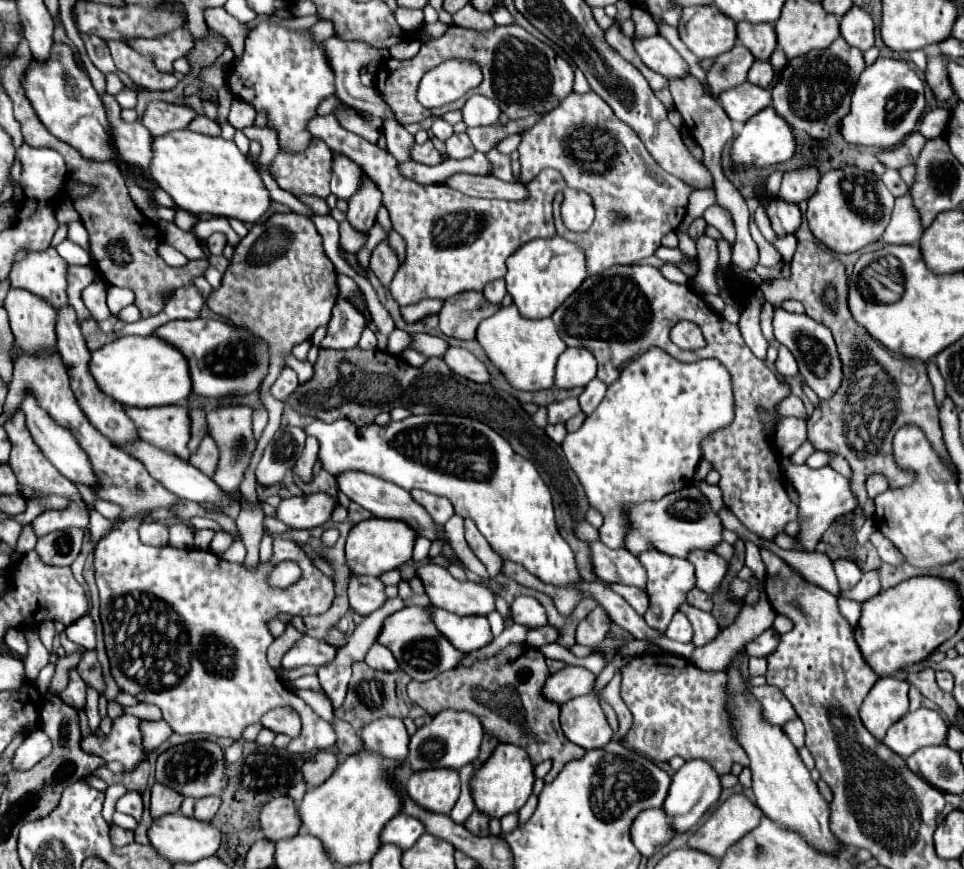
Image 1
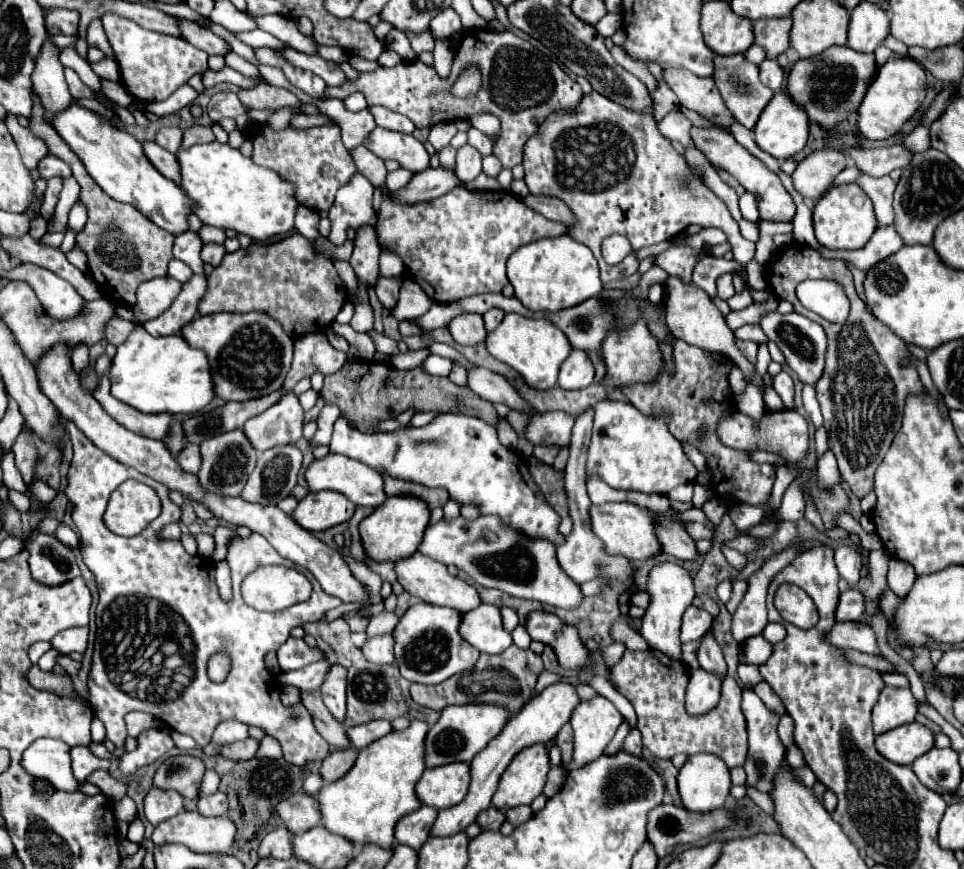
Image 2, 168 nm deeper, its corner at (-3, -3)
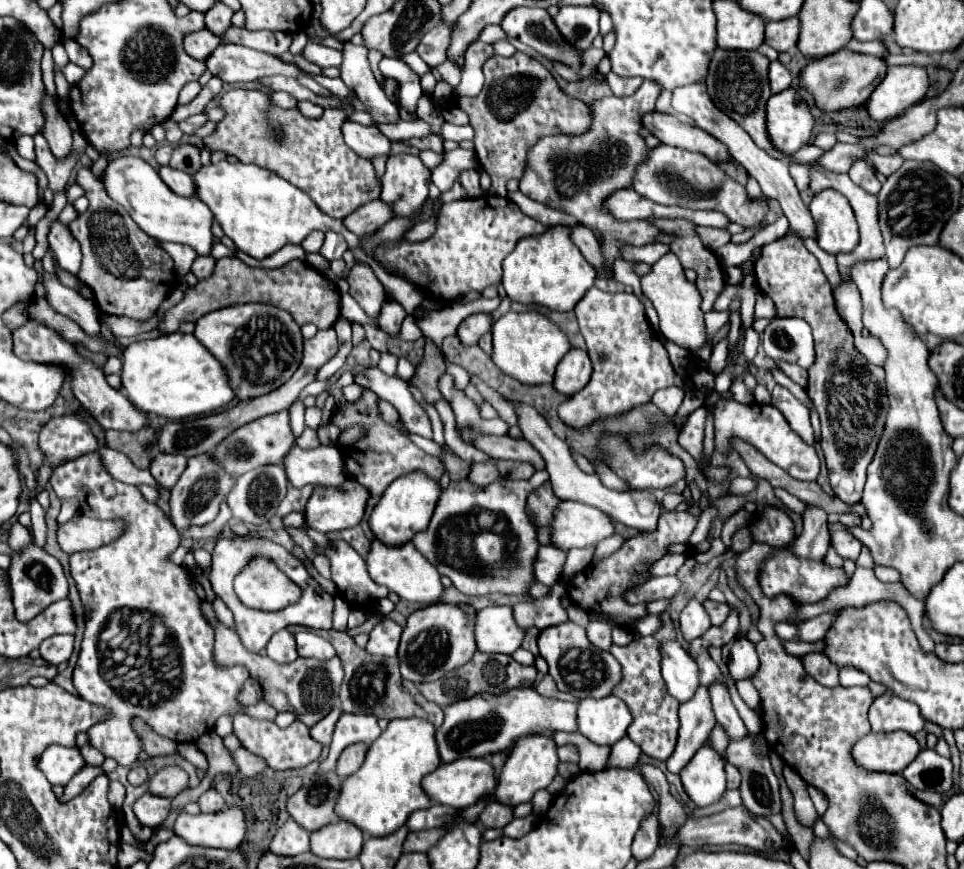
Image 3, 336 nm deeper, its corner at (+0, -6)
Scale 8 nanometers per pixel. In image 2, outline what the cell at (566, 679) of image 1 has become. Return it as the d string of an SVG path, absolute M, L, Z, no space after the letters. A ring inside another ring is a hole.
M556 683L556 685L546 687L538 697L534 697L528 705L524 705L522 711L518 711L510 719L510 723L506 725L506 731L502 731L494 741L490 741L490 745L482 753L478 753L478 757L474 757L474 761L470 763L472 783L470 783L468 795L464 797L462 803L454 805L454 807L448 807L448 809L442 809L438 813L438 819L430 829L430 837L450 837L450 835L456 835L456 833L464 831L470 823L474 823L478 813L492 805L490 801L492 801L492 795L498 789L498 781L500 781L504 769L514 759L514 755L520 753L524 747L530 747L534 743L552 741L556 737L556 733L562 729L562 725L570 721L570 715L572 715L574 707L578 703L580 703L580 699L578 699L576 689L572 685Z

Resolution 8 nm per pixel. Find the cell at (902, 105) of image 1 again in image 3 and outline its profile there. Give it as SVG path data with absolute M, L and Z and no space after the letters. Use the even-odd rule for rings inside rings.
M889 66L881 84L873 90L867 112L875 122L887 122L923 100L927 94L927 72L921 66Z

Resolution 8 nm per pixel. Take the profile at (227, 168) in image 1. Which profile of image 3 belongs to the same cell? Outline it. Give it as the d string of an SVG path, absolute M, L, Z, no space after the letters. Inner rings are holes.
M221 160L217 164L201 166L193 180L197 188L195 196L211 208L225 236L229 236L239 250L253 258L271 256L289 242L301 244L301 240L313 230L337 230L347 234L339 220L323 214L305 192L281 176L275 176L275 172L267 168Z

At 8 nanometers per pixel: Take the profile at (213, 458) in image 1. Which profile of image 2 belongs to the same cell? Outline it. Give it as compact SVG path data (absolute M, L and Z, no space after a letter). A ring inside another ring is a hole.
M186 445L186 447L180 451L180 455L176 457L178 465L180 465L186 473L196 473L196 471L198 471L198 465L202 463L198 449L200 449L198 445Z

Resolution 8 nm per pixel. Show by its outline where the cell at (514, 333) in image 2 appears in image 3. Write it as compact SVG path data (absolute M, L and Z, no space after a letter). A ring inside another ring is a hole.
M507 312L493 324L493 362L505 374L523 384L551 384L555 368L571 350L567 336L557 324L539 312Z

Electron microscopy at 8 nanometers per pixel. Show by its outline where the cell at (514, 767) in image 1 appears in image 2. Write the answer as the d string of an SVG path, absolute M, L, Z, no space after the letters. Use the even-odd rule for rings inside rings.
M546 743L522 749L504 771L498 791L492 797L492 805L502 811L518 805L530 805L542 793L548 771L550 763Z

